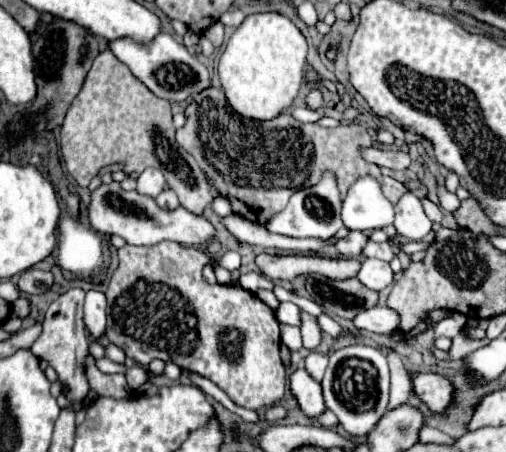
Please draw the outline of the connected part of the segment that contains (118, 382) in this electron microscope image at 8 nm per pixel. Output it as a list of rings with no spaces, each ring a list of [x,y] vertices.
[[[88,354],[84,360],[84,376],[88,378],[88,384],[96,396],[108,396],[108,398],[124,400],[124,398],[132,396],[132,392],[134,392],[128,386],[128,380],[124,374],[104,374],[96,366],[96,358],[92,354]]]

